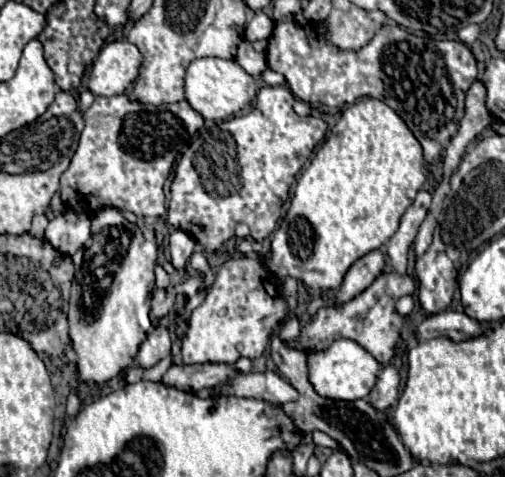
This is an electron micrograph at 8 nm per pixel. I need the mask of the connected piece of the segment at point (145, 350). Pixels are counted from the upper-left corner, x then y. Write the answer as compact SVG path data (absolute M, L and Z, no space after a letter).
M156 327L148 333L146 341L140 345L136 361L140 367L150 369L168 355L170 355L170 333L166 327Z

